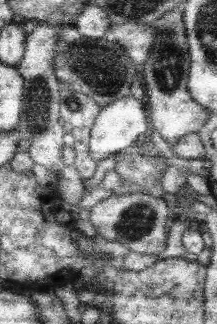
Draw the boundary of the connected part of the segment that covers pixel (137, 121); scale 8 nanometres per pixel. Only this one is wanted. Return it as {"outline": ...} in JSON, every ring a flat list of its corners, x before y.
{"outline":[[131,95,115,99,100,109,93,126,90,127,89,154,95,160,95,164,132,146,137,138,147,131,149,122,145,109,145,102]]}

